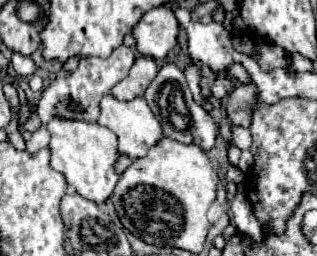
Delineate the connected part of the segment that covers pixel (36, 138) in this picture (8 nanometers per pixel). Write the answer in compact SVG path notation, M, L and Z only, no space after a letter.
M38 129L38 133L34 133L32 139L26 143L26 151L28 151L30 155L36 155L42 147L48 145L48 139L50 139L50 135L46 133L46 129Z

